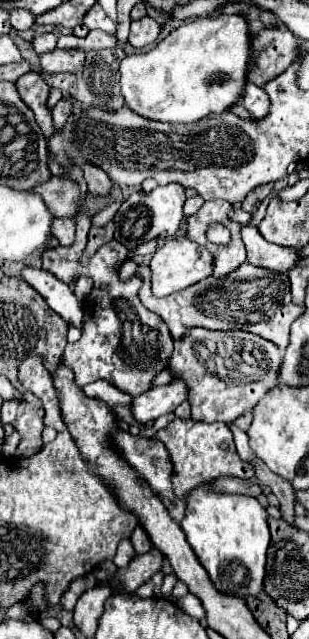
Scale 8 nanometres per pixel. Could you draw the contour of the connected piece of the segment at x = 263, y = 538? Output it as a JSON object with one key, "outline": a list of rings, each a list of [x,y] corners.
{"outline":[[[213,482],[191,490],[181,528],[219,592],[245,598],[263,590],[267,546],[271,540],[267,518],[269,514],[253,496],[215,492]]]}

